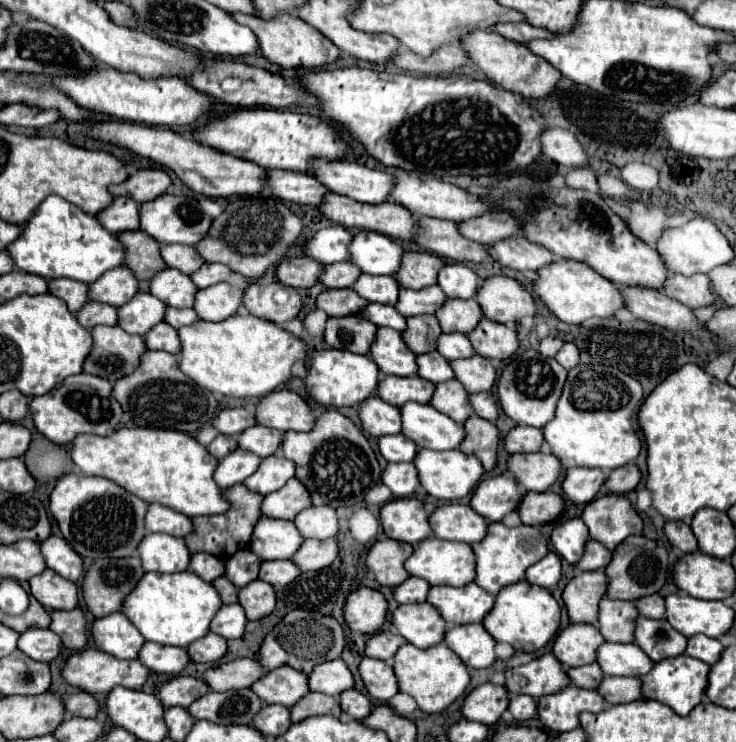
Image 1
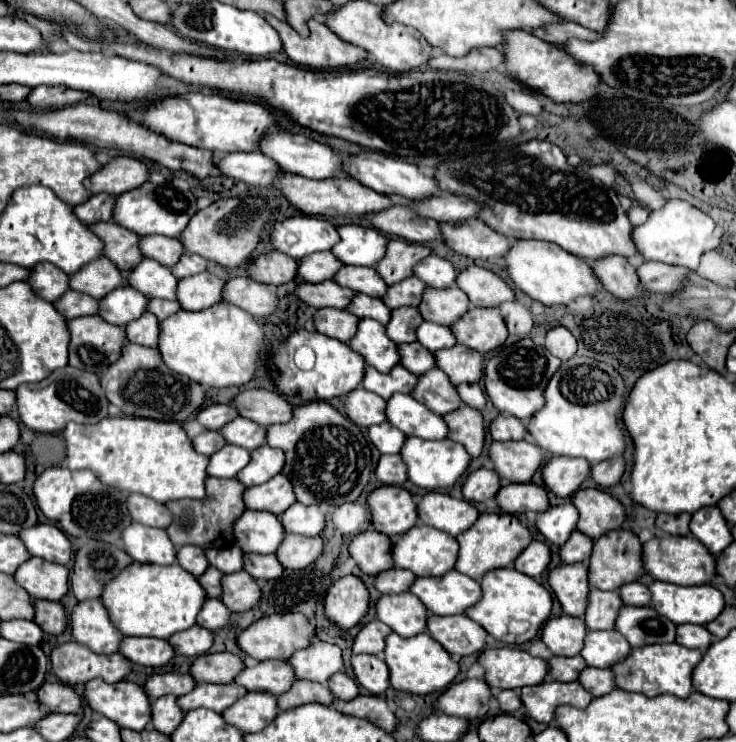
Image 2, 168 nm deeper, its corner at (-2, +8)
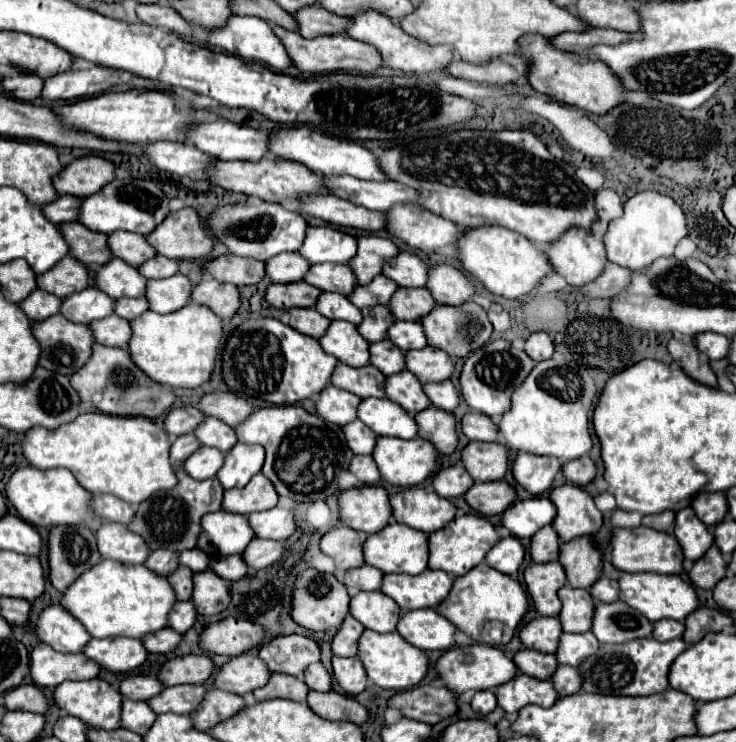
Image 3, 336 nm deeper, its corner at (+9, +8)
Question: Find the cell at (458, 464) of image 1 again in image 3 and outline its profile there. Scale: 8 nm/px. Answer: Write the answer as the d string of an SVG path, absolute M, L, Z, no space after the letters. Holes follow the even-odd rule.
M379 436L371 456L381 478L401 488L419 486L435 472L437 466L437 450L421 438L403 440Z

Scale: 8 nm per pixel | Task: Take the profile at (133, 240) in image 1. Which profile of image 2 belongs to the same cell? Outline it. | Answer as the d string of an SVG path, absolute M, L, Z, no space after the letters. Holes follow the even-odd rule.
M98 222L92 224L92 230L104 240L104 256L108 256L122 272L134 270L144 254L140 250L140 236L116 222Z

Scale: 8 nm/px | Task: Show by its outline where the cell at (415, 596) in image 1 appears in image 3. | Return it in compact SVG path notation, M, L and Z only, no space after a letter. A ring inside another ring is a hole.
M367 564L359 568L351 568L343 576L343 584L351 590L379 590L381 580L383 580L383 572L377 572L377 568L369 568Z

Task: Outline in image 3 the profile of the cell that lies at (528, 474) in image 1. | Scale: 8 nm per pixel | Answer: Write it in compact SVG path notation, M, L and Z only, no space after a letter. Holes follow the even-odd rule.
M469 442L461 450L461 462L475 482L501 480L507 472L507 448L495 442Z

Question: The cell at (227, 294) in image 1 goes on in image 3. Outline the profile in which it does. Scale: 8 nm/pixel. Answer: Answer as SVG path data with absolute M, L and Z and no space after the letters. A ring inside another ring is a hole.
M175 274L165 280L147 280L145 298L149 302L149 310L159 314L169 314L189 304L191 290L193 284L189 282L189 278L183 274Z

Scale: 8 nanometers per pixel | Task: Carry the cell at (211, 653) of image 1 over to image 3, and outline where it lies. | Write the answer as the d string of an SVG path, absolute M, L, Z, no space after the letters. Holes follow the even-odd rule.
M161 628L161 632L151 632L143 638L143 646L147 652L157 652L157 654L167 654L173 648L177 648L181 642L181 634L173 632L171 628Z

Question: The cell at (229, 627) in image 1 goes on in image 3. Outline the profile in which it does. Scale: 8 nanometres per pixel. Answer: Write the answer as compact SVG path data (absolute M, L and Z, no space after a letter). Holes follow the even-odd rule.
M189 600L187 602L177 602L177 604L173 604L173 608L169 612L167 626L177 630L179 634L187 632L193 626L193 622L195 622L195 614L197 612L193 608L193 602L189 602Z

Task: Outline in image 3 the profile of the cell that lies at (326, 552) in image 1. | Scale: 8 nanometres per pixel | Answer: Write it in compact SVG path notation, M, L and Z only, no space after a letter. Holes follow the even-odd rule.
M253 540L253 544L247 544L245 552L241 554L241 558L245 560L245 564L251 570L261 570L267 568L269 564L273 564L275 560L279 560L285 552L283 542L275 542L275 540Z

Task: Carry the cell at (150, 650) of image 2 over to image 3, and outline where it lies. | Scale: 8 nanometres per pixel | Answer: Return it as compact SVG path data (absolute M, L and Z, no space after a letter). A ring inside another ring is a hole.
M117 636L113 640L89 640L83 654L95 660L101 668L109 672L129 672L141 666L147 658L147 650L141 640L125 640Z

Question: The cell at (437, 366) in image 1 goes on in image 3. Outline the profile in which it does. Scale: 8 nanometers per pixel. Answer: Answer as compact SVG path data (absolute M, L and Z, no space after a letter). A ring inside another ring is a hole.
M381 340L375 344L369 344L369 364L373 364L379 372L385 376L397 374L405 368L405 354L397 350L395 344L389 344L389 340Z

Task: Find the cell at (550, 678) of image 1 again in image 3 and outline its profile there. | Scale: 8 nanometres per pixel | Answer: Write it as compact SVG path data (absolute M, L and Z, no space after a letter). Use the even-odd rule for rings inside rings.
M469 644L469 646L453 646L435 662L435 670L439 678L451 692L463 694L467 690L487 690L499 684L509 682L517 674L517 666L499 650L487 644Z

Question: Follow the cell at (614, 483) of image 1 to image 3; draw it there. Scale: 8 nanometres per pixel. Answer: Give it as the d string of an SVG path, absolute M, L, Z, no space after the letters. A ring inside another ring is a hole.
M581 456L581 458L577 458L577 460L565 462L565 464L561 466L561 474L563 474L569 482L573 482L573 484L577 484L577 486L585 486L585 484L589 484L589 482L595 478L597 468L595 468L595 464L593 464L593 460L591 460L589 456Z

